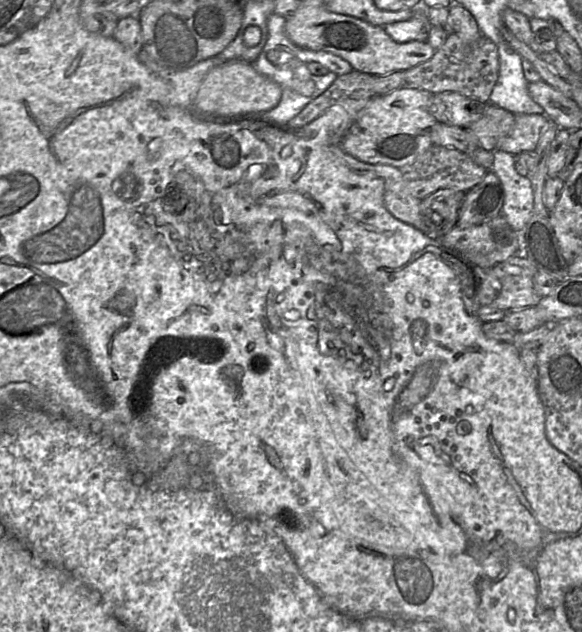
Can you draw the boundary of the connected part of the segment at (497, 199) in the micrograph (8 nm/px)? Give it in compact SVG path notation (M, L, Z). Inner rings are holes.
M489 170L482 182L465 192L457 227L486 223L501 214L504 192L498 176Z

